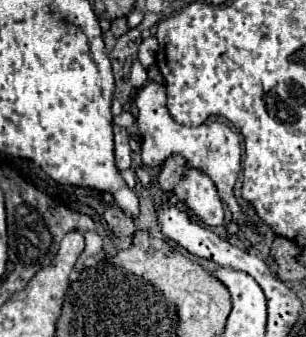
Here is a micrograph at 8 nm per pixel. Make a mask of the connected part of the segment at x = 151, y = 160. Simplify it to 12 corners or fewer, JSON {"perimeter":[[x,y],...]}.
{"perimeter":[[166,88],[136,96],[142,162],[182,154],[204,170],[240,224],[240,140],[226,124],[178,124]]}

